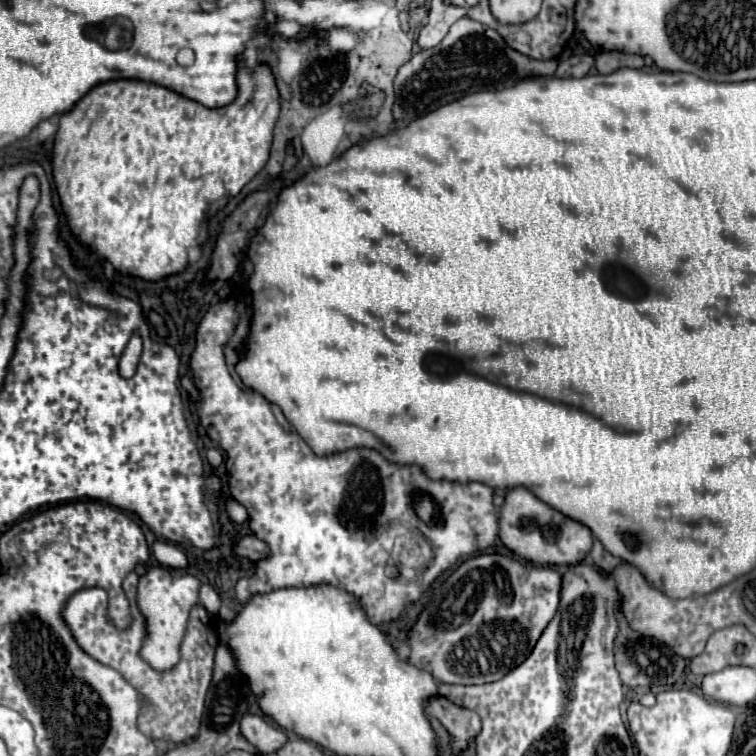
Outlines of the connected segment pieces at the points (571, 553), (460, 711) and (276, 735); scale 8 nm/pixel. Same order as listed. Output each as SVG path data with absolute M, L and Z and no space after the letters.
M515 487L505 495L499 517L499 537L515 555L539 565L577 565L587 557L593 545L589 527L561 515L525 487Z
M437 695L429 699L427 713L435 719L439 719L447 731L453 735L453 749L459 751L467 745L469 737L475 737L481 731L481 719L471 709L457 707L449 699Z
M245 715L241 719L241 733L263 755L273 753L287 743L287 733L283 729L277 729L265 717L259 715Z

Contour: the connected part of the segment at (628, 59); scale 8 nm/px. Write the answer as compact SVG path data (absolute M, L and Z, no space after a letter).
M595 53L595 69L601 75L613 73L621 67L643 69L643 57L641 55L627 55L627 53Z

